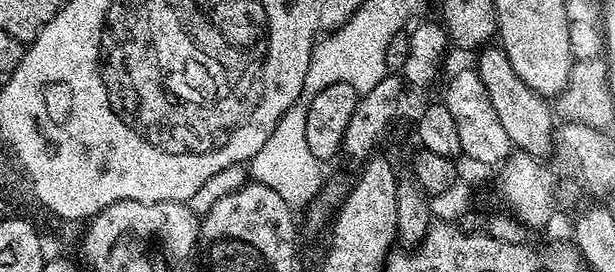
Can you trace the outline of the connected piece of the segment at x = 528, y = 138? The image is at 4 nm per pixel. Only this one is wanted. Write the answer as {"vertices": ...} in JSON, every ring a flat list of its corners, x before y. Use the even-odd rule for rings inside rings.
{"vertices":[[486,45,480,48,478,55,481,56,475,64,477,76,487,88,487,97,491,97,491,106,495,108,510,144,527,155,548,156,554,143,555,130,555,115,550,104,519,79,500,46]]}

